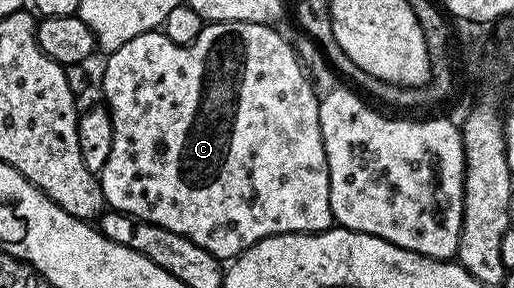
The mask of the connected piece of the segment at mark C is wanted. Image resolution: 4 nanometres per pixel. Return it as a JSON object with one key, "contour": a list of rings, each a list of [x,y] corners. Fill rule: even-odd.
{"contour":[[[207,23],[192,43],[177,45],[169,41],[162,30],[156,29],[133,37],[133,41],[106,56],[102,102],[111,112],[113,149],[109,149],[109,161],[105,161],[98,176],[104,204],[110,210],[129,215],[132,219],[161,225],[161,229],[169,229],[169,233],[177,233],[193,241],[193,245],[201,245],[201,249],[213,253],[213,257],[220,261],[234,261],[253,245],[274,235],[316,235],[318,231],[331,230],[335,218],[329,205],[329,165],[321,137],[320,96],[315,95],[316,88],[304,64],[303,67],[299,64],[294,49],[277,32],[275,27],[252,23]]]}

